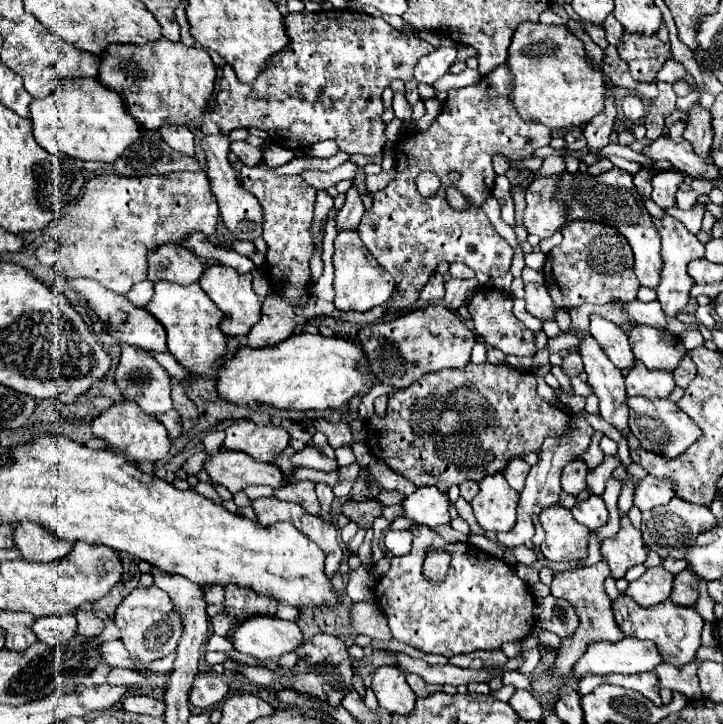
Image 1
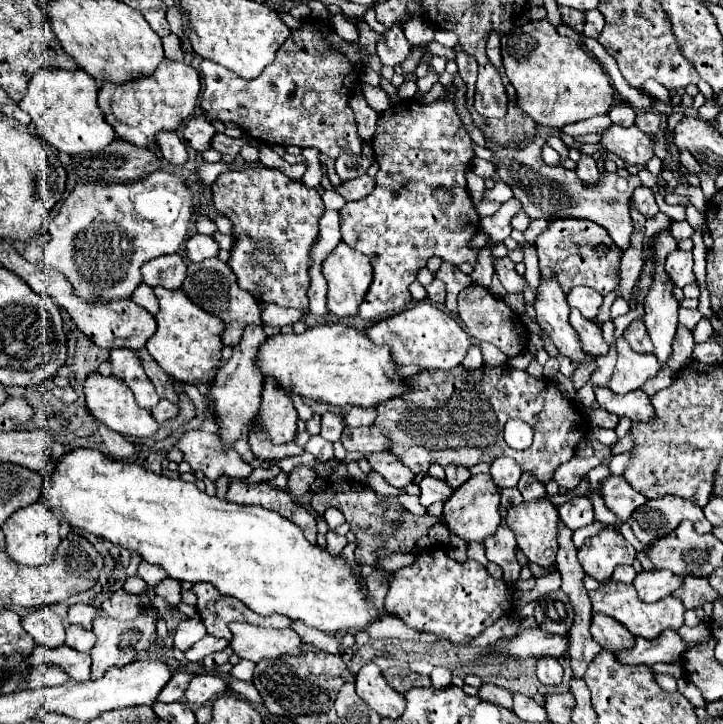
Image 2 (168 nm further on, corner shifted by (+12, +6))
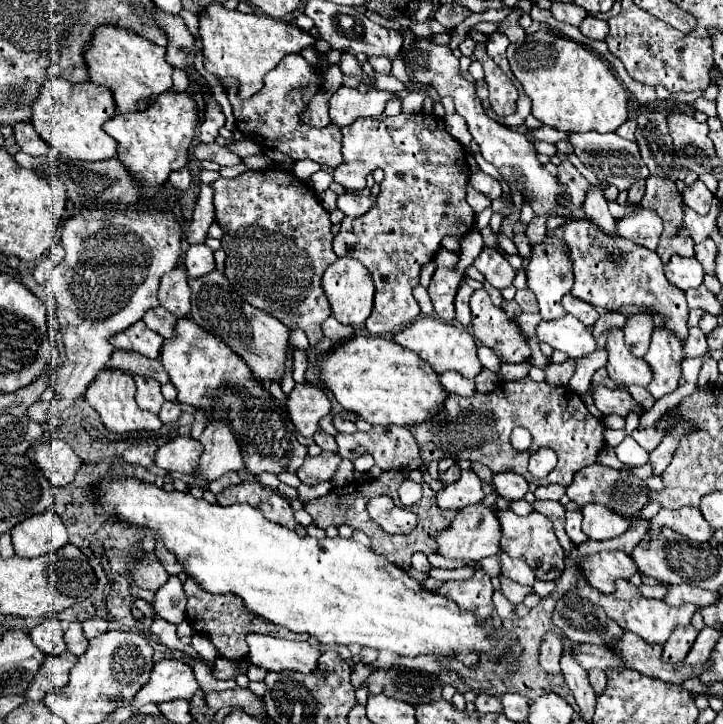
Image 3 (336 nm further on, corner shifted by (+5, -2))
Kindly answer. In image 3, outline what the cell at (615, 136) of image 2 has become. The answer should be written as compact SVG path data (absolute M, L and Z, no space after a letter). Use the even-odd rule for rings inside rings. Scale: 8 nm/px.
M587 131L587 133L569 133L567 141L573 145L573 153L579 157L579 161L591 169L599 181L609 181L609 177L647 177L647 167L641 165L639 147L635 141L627 141L623 137L617 137L617 133L599 133L599 131Z

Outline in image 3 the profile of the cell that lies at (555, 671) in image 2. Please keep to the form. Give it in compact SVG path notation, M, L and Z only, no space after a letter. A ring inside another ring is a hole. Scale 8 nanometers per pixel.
M545 633L539 647L539 663L547 673L559 673L559 657L563 653L563 637Z

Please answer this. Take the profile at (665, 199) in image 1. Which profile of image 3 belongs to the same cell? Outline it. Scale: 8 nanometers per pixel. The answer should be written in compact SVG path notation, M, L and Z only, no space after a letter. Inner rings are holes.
M639 209L637 213L617 221L617 231L623 239L629 239L635 245L655 251L663 225L659 217L655 217L655 213L647 213L647 209Z

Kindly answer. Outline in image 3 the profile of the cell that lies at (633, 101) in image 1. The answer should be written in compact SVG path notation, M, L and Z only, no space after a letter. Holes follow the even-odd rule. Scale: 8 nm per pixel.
M627 119L615 133L617 133L619 137L623 137L623 139L631 139L631 141L633 141L633 139L635 139L635 137L633 137L635 129L637 129L637 121L635 121L635 119Z

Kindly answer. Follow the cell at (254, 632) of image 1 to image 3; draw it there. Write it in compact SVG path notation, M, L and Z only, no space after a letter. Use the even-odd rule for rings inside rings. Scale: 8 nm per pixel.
M251 633L247 637L249 645L249 661L267 671L299 671L313 673L317 669L317 659L321 655L319 649L305 643L295 643L279 637L257 635Z

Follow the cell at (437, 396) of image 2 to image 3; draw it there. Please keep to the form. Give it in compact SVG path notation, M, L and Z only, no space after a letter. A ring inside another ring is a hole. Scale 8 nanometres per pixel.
M529 377L509 383L499 381L489 395L481 395L481 393L475 393L473 397L449 395L443 413L439 413L439 417L433 417L423 425L411 427L411 431L419 441L421 459L425 463L441 461L445 457L451 457L455 461L483 463L493 473L515 471L523 475L529 483L537 483L537 485L549 485L549 483L559 483L565 487L571 485L575 473L587 465L593 465L597 461L599 451L605 447L603 423L597 421L587 411L585 403L575 391L571 391L569 387L553 387L545 381L537 383ZM515 427L529 429L533 437L531 447L523 453L515 451L509 441L509 433ZM537 447L549 447L559 457L555 469L545 479L535 479L527 471L529 451Z

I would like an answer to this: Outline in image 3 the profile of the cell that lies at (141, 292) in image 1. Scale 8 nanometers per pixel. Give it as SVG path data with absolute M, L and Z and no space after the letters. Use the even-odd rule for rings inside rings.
M155 307L155 309L147 311L145 317L143 317L143 321L145 321L155 333L159 333L159 335L163 335L163 337L167 337L167 339L175 339L175 323L177 323L177 319L171 317L171 313L163 311L161 307Z

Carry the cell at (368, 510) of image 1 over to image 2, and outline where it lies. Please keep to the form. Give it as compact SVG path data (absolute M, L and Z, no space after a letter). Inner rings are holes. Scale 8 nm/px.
M348 479L342 485L328 485L322 493L312 495L312 507L322 513L326 507L336 507L344 513L346 521L350 523L350 531L356 535L356 563L360 565L374 565L380 557L390 553L408 553L416 545L416 541L428 533L428 527L440 523L436 517L426 517L424 523L420 523L420 515L408 513L396 499L390 497L378 497L376 491L372 491L366 483ZM392 521L400 521L398 529L392 529Z

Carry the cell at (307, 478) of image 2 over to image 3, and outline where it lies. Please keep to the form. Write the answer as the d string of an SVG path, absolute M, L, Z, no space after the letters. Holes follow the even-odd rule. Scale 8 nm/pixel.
M323 451L317 457L307 457L305 463L299 467L297 477L305 485L315 485L319 481L329 481L335 475L339 463L341 463L341 457L337 453Z

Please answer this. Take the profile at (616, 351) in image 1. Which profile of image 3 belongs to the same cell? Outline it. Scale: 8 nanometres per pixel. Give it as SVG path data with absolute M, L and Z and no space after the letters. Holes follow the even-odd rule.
M565 315L555 321L541 321L535 331L541 343L565 351L573 359L593 353L597 345L591 331L571 315Z

